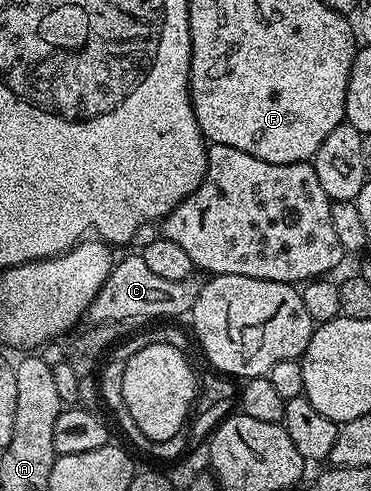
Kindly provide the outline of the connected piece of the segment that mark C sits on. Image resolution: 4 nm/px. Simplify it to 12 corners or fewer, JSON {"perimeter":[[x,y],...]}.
{"perimeter":[[143,255],[115,261],[92,324],[191,313],[195,275],[158,278]]}

